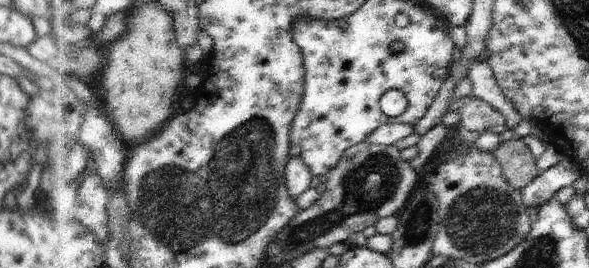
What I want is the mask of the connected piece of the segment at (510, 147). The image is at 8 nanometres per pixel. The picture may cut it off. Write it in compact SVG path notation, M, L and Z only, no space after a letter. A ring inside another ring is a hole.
M521 139L501 142L494 154L499 158L507 182L517 191L529 186L541 172L531 149Z

